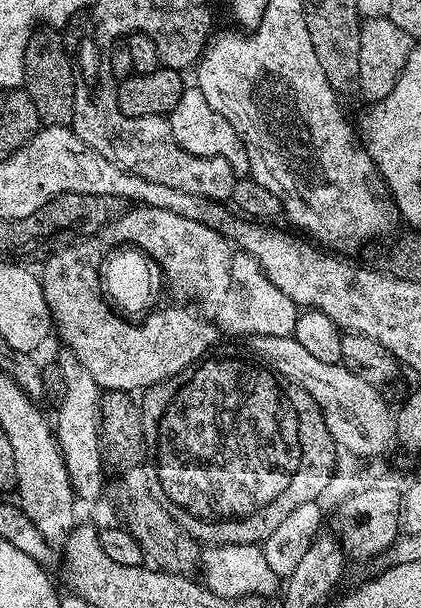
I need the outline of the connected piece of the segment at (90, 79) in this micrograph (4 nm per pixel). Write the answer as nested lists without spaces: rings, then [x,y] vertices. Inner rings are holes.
[[[86,39],[83,45],[81,43],[76,53],[76,69],[80,74],[80,84],[74,102],[72,128],[88,147],[92,147],[92,151],[104,155],[108,163],[143,177],[145,181],[162,183],[164,187],[206,197],[209,201],[229,202],[236,180],[230,164],[219,157],[194,157],[184,152],[174,142],[172,127],[166,117],[124,115],[118,106],[118,95],[111,82],[102,81],[104,53],[95,46],[93,40]]]

